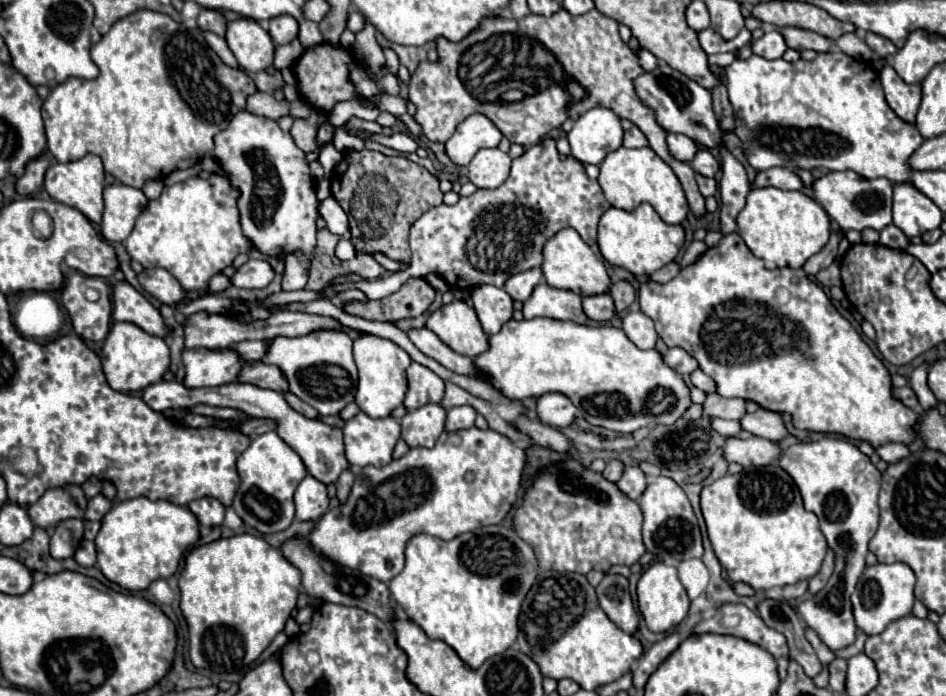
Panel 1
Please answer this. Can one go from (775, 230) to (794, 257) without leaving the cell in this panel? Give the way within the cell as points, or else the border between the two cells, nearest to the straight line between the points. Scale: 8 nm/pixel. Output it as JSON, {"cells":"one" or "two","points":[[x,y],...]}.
{"cells":"one","points":[[785,242]]}

